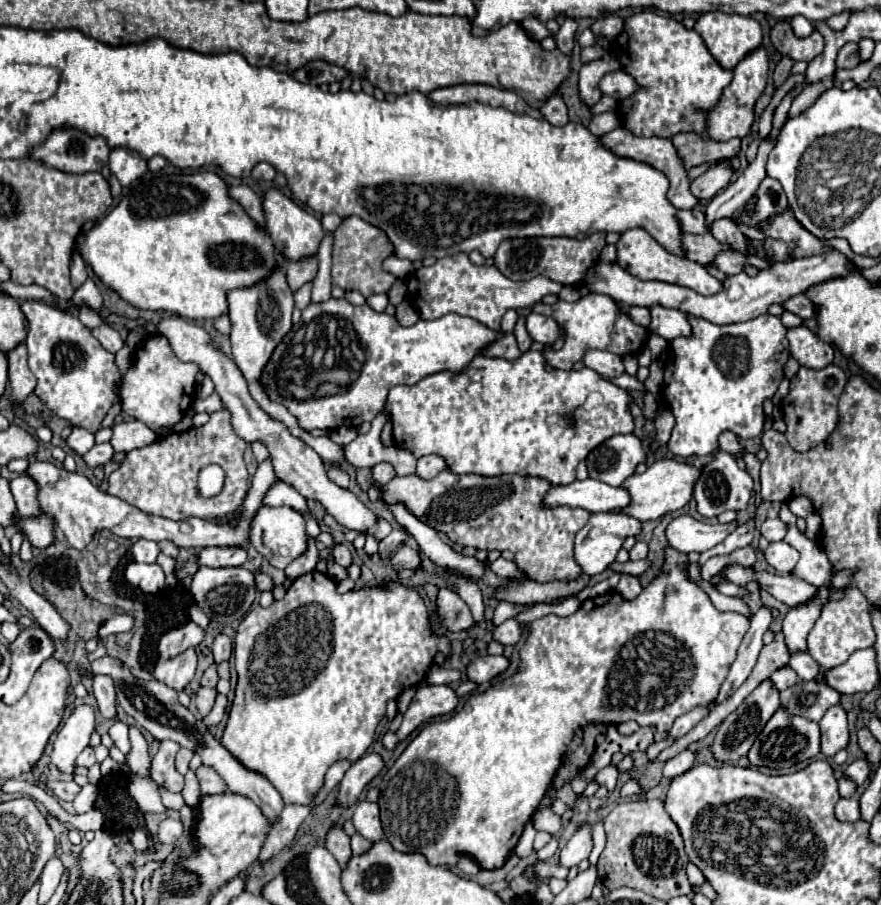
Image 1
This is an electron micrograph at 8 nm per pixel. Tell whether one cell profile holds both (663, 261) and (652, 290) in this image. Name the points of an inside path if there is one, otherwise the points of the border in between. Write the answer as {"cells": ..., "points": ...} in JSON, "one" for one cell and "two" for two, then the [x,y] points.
{"cells":"two","points":[[616,262],[625,271],[631,273],[633,277],[638,277],[641,281],[655,280],[682,285],[706,296],[720,293],[723,290],[723,282]]}

